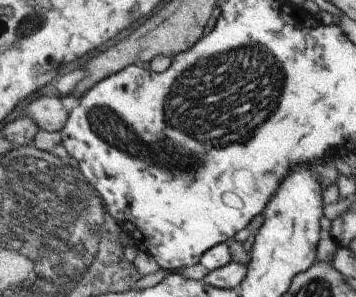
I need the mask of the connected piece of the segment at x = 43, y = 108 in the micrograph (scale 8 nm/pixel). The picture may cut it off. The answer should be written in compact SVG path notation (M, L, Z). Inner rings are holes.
M61 96L35 98L27 104L25 114L37 122L40 130L59 132L67 124L69 113L61 102Z

